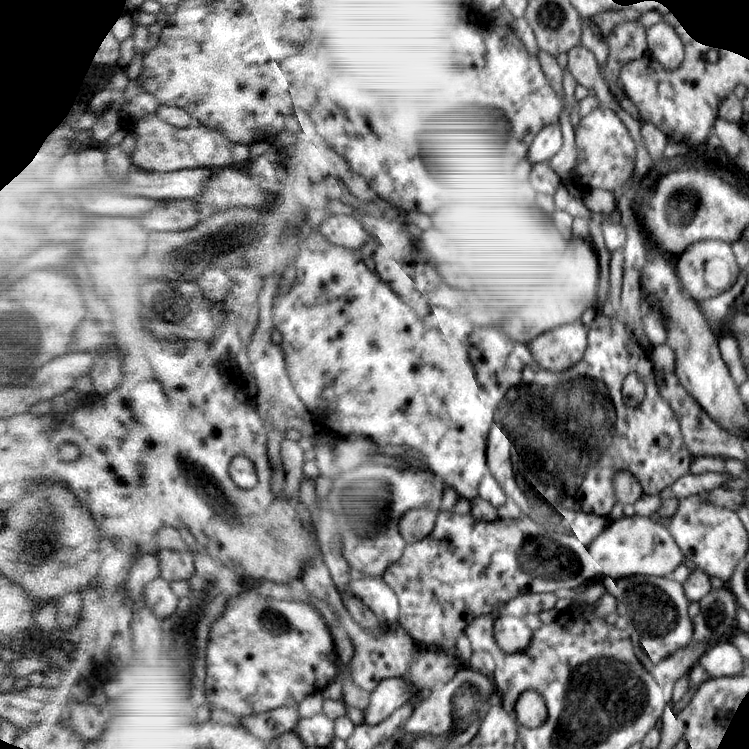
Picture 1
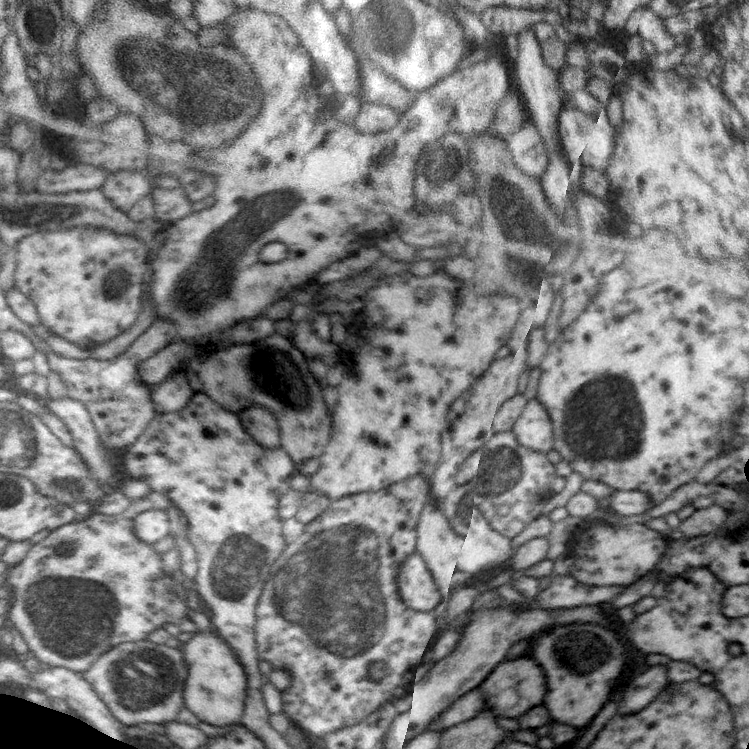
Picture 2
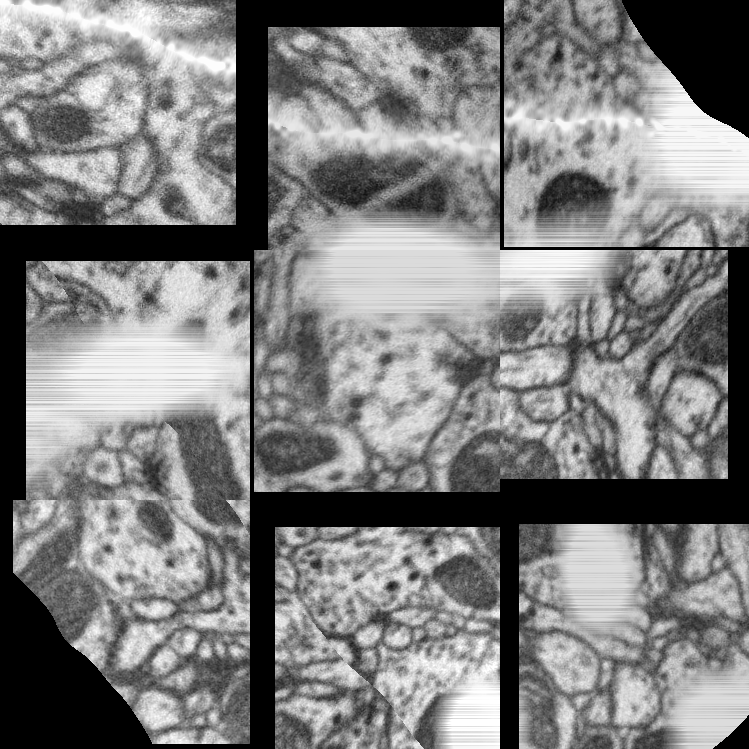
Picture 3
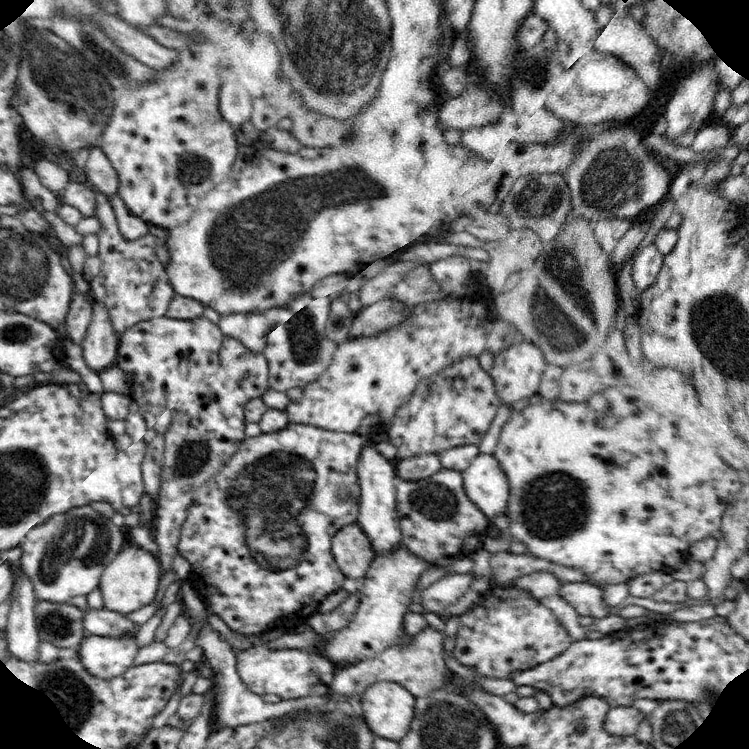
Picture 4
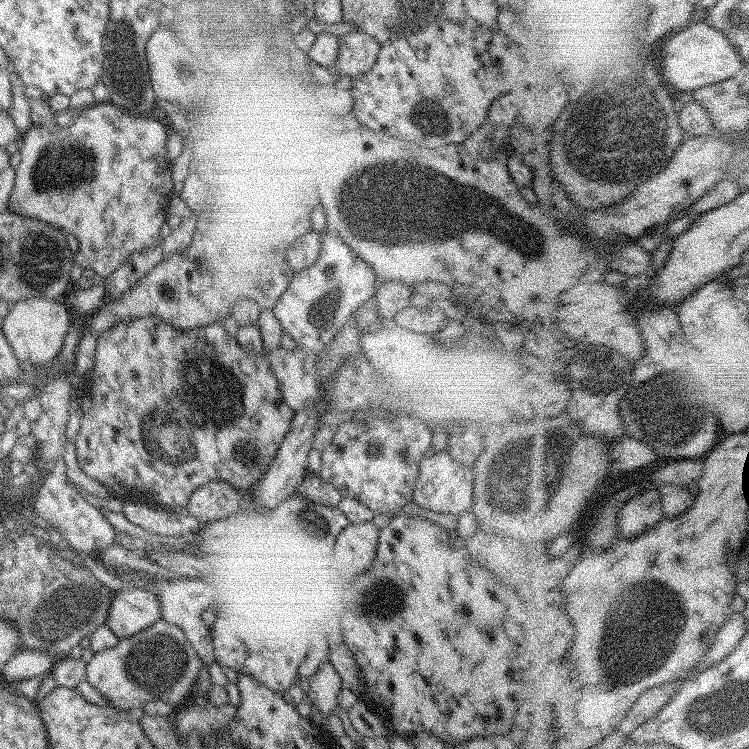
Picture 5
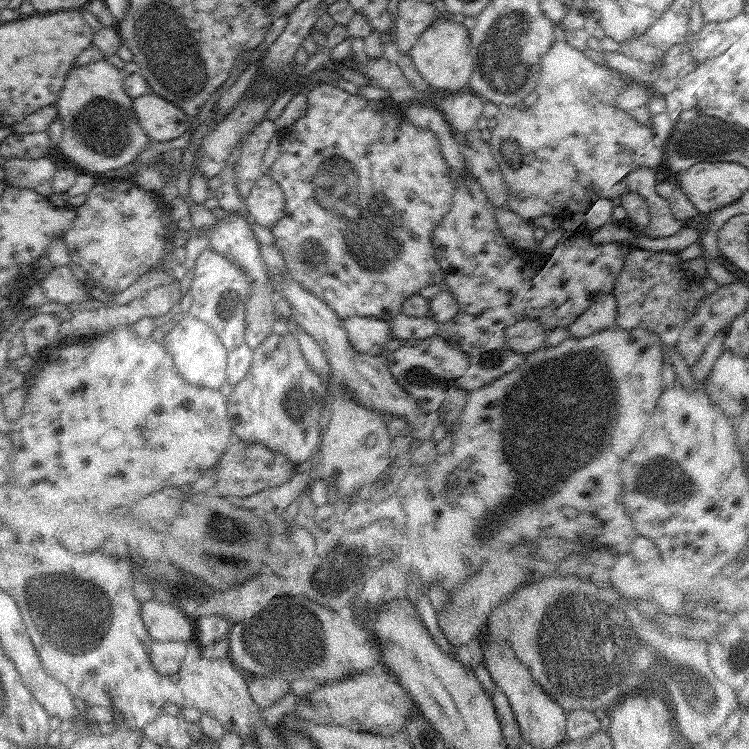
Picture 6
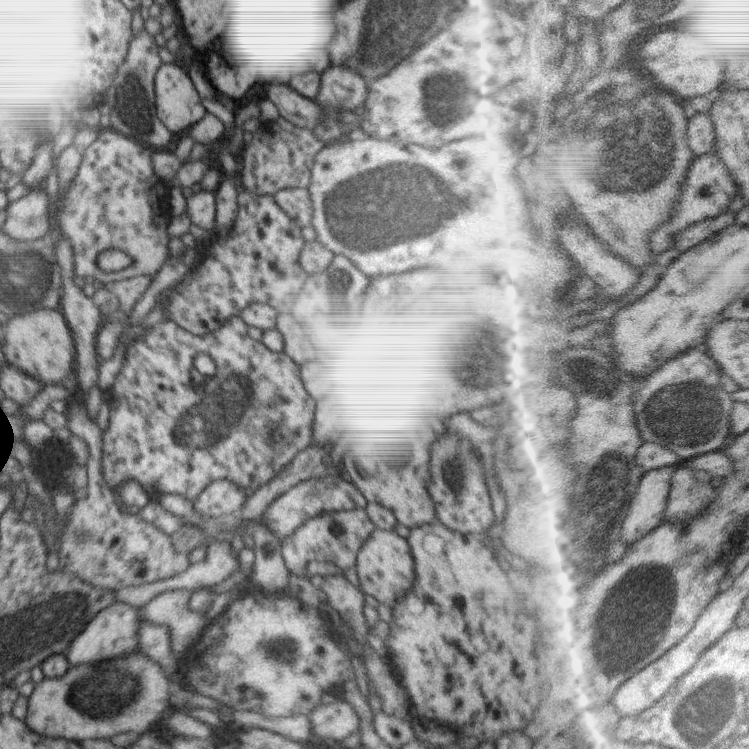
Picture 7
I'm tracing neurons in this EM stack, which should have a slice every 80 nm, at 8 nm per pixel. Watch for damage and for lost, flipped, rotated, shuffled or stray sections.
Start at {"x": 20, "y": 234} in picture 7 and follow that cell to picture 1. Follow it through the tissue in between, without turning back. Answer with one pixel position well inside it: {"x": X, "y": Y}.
{"x": 600, "y": 702}

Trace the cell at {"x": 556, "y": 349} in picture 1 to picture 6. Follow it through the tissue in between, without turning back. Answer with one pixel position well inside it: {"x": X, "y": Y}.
{"x": 264, "y": 205}

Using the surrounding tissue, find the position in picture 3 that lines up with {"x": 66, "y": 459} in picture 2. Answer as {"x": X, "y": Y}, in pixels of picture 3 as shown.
{"x": 332, "y": 701}

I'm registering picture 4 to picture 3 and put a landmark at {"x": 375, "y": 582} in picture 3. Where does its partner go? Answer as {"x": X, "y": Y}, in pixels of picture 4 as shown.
{"x": 168, "y": 390}

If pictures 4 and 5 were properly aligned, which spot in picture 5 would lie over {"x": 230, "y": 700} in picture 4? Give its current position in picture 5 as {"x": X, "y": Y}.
{"x": 19, "y": 502}

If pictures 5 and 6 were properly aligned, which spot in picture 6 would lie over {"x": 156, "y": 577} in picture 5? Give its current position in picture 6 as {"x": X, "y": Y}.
{"x": 197, "y": 141}

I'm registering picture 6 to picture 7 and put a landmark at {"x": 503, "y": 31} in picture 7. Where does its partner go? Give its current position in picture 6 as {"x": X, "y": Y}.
{"x": 712, "y": 559}

